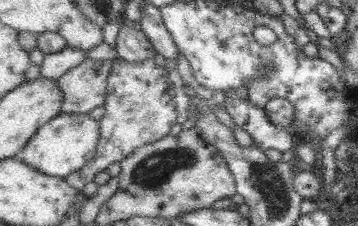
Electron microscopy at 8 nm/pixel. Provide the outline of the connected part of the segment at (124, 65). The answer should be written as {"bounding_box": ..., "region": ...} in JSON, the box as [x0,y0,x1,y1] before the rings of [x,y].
{"bounding_box":[68,58,178,188],"region":[[[124,58],[114,59],[114,68],[109,81],[109,98],[105,105],[106,113],[99,121],[101,123],[101,145],[97,157],[85,169],[68,177],[68,181],[76,188],[94,182],[100,172],[108,170],[114,163],[122,163],[133,153],[144,146],[162,141],[170,136],[172,128],[177,124],[178,110],[174,102],[175,91],[170,91],[177,84],[168,78],[169,69],[156,64],[154,58],[148,62],[128,62]]]}

